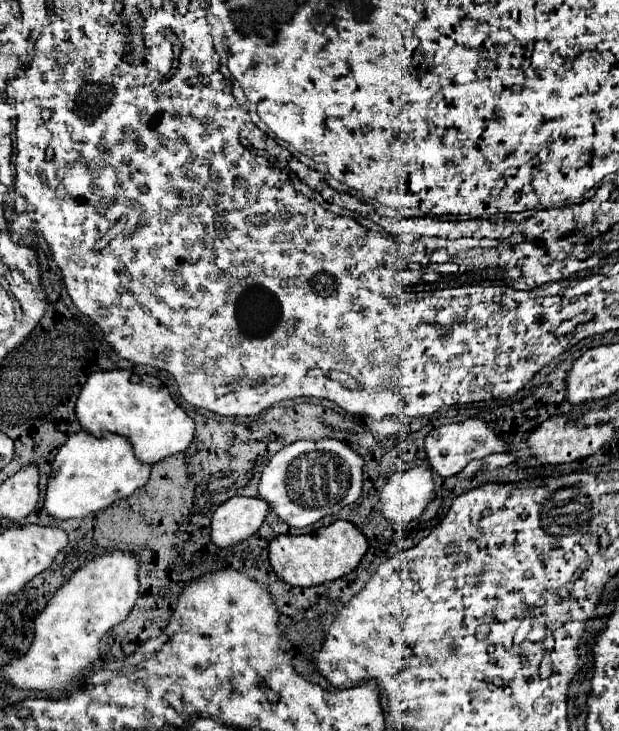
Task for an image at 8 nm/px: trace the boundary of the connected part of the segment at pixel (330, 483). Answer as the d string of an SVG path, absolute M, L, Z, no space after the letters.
M296 441L280 449L264 467L258 497L264 499L284 523L302 529L338 513L362 495L362 465L364 459L342 441Z

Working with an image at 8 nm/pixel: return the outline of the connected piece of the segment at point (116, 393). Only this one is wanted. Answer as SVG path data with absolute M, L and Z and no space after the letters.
M126 369L96 371L84 383L76 401L76 419L84 431L94 437L106 433L124 435L136 453L136 459L148 465L182 453L194 439L194 419L174 403L170 391L152 375L130 373Z

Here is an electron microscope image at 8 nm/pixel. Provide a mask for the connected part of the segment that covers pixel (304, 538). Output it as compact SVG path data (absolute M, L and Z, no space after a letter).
M336 521L310 535L278 535L270 541L270 565L278 579L292 587L314 587L350 573L368 549L366 537L348 521Z

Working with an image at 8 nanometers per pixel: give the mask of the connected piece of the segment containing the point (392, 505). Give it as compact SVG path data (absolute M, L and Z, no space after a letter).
M416 465L394 473L380 491L382 513L396 525L396 529L406 529L412 519L422 515L432 499L434 483L428 465Z

